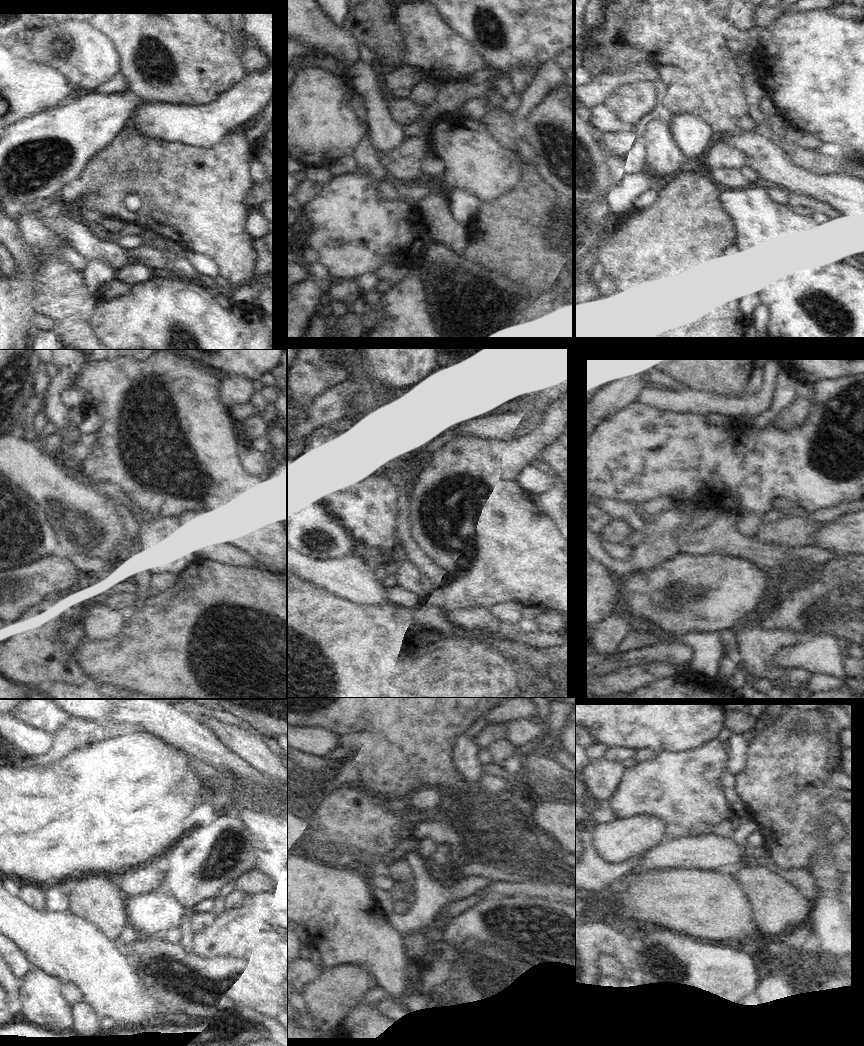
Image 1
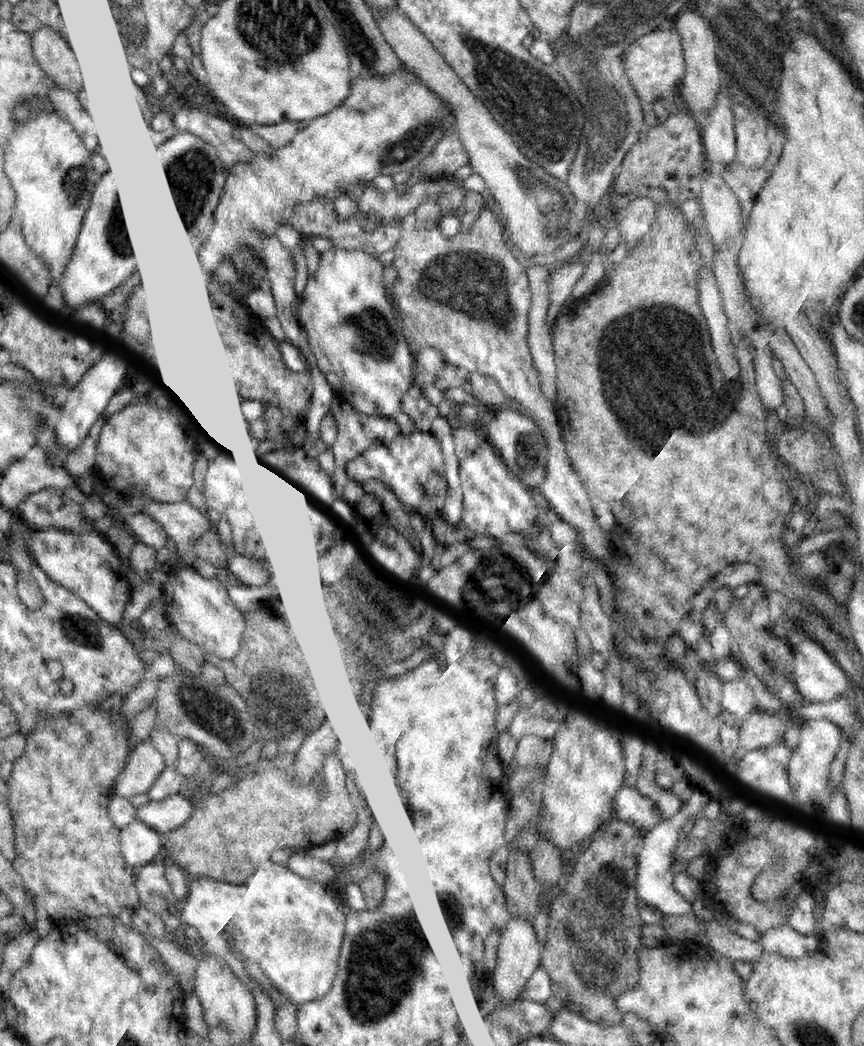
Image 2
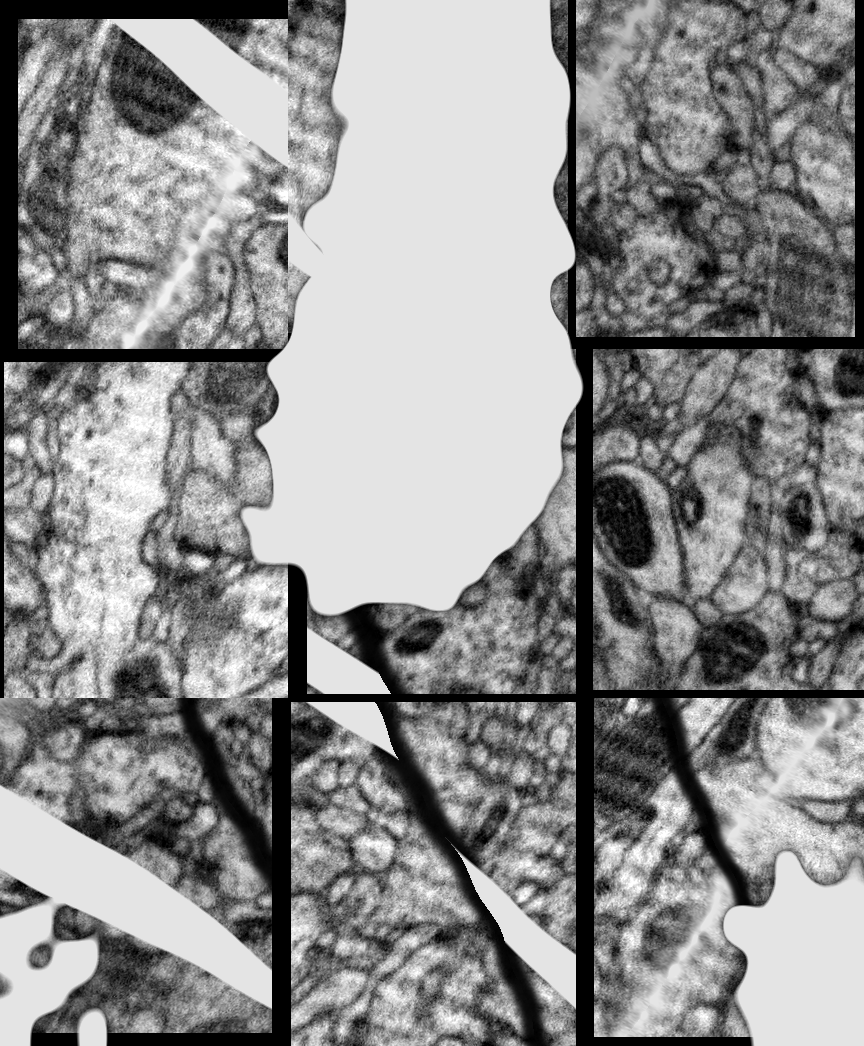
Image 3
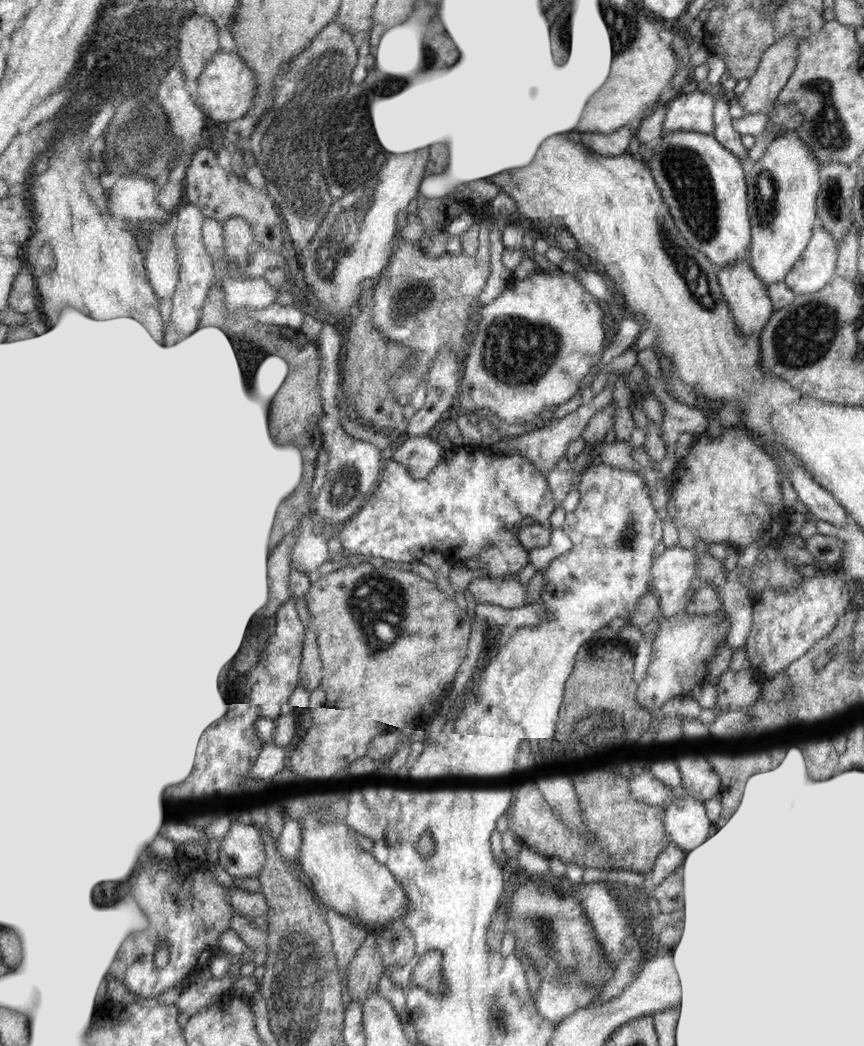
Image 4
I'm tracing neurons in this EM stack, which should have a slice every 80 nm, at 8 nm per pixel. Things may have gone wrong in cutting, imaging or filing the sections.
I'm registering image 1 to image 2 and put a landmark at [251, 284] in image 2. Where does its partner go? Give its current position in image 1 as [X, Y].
[129, 226]

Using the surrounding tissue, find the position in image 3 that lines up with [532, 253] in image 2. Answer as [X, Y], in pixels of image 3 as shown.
[615, 906]

